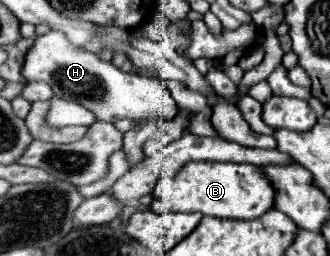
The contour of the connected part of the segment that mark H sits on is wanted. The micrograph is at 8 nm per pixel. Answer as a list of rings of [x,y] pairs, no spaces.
[[[48,31],[46,35],[34,39],[22,65],[22,77],[24,83],[48,83],[54,95],[60,99],[74,103],[78,99],[78,103],[92,111],[98,121],[114,123],[124,117],[134,121],[152,121],[156,117],[174,119],[178,115],[178,107],[162,81],[156,77],[124,73],[110,61],[102,61],[98,55],[70,43],[60,31]]]

